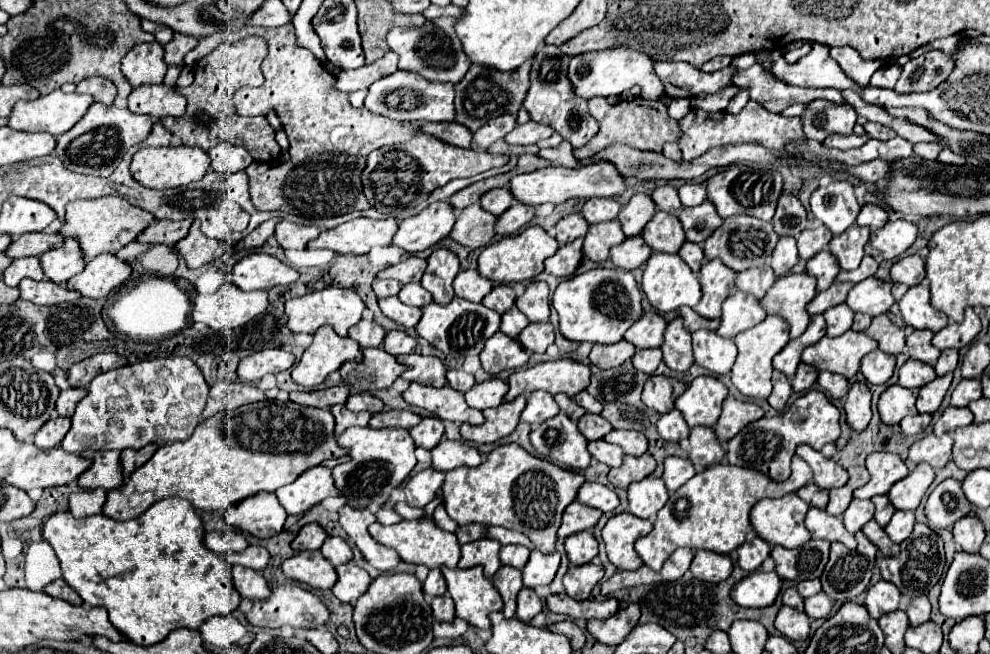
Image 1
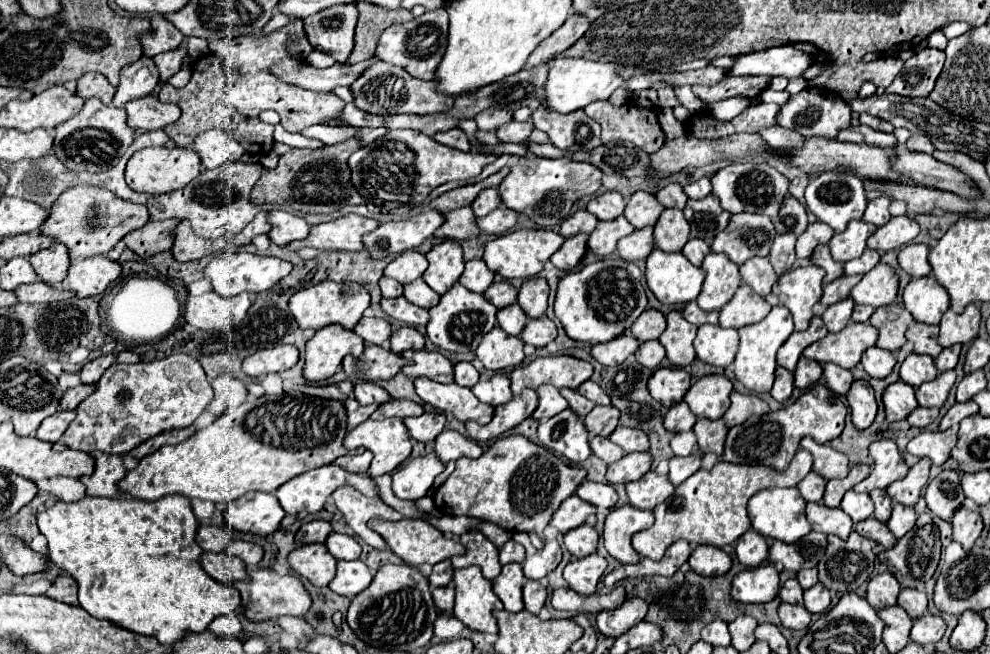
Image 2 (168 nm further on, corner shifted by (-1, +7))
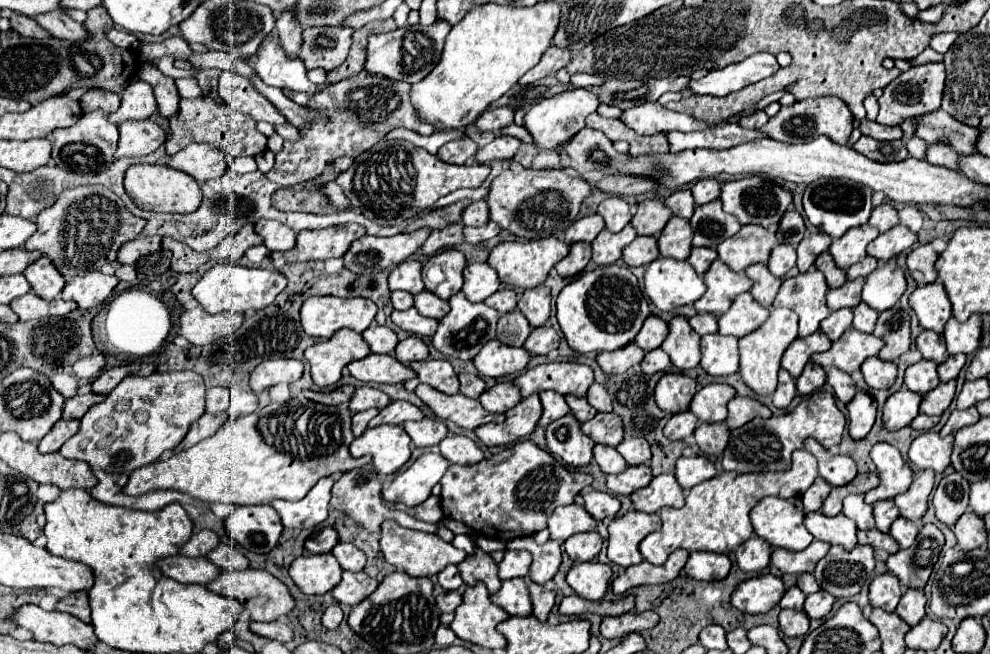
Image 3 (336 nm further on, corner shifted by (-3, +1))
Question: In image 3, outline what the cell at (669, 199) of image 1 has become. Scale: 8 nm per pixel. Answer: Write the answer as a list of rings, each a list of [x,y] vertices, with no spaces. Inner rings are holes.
[[[683,188],[683,190],[677,190],[673,192],[667,200],[665,200],[665,206],[675,214],[675,216],[681,216],[681,218],[687,218],[693,216],[693,210],[695,210],[695,202],[693,202],[693,196],[691,196],[691,190],[689,188]]]

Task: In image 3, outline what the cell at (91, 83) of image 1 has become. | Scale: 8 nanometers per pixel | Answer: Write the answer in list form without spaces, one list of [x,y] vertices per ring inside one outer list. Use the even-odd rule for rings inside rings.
[[[89,90],[81,96],[79,100],[83,112],[93,112],[93,110],[103,110],[105,114],[115,112],[121,106],[121,96],[115,92],[107,92],[107,90]]]

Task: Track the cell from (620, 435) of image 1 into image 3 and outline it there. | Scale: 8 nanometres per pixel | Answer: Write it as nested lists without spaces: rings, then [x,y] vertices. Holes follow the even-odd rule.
[[[625,438],[619,446],[617,452],[625,458],[625,462],[629,466],[639,466],[639,464],[647,464],[651,460],[651,450],[649,444],[641,438]]]

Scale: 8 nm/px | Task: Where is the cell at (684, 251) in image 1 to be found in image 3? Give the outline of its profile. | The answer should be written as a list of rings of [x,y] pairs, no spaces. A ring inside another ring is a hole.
[[[693,248],[691,256],[687,258],[687,262],[695,268],[697,274],[705,274],[707,268],[713,264],[713,260],[717,258],[717,250],[715,248]]]

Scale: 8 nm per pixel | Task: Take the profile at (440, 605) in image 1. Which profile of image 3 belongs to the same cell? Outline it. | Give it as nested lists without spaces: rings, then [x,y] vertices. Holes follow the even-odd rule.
[[[453,590],[453,592],[441,592],[437,594],[437,606],[441,612],[455,612],[457,606],[463,602],[461,596],[463,590]]]

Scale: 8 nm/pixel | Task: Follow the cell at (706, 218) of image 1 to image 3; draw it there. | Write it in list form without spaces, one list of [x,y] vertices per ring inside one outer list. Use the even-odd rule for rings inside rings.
[[[713,200],[695,208],[695,214],[691,216],[691,228],[695,232],[693,246],[717,248],[723,240],[735,236],[741,224],[733,214],[723,212],[721,200]]]

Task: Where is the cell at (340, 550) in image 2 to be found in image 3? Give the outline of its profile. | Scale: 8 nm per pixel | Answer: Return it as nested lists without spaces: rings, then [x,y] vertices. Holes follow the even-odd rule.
[[[339,542],[333,552],[331,552],[337,562],[341,564],[343,570],[349,570],[349,572],[361,572],[365,568],[365,554],[353,546],[353,544],[345,544],[345,542]]]

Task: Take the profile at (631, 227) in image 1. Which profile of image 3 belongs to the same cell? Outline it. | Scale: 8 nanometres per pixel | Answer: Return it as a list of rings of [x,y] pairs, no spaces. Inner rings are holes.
[[[643,200],[637,204],[637,212],[631,220],[631,226],[637,230],[637,234],[647,236],[659,236],[659,232],[665,228],[673,214],[661,200]]]

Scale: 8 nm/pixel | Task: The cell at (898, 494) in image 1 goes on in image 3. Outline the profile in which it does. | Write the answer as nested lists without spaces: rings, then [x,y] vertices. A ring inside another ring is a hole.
[[[923,470],[919,476],[915,476],[909,490],[895,498],[895,504],[901,512],[901,516],[907,520],[913,520],[913,522],[921,520],[923,514],[927,512],[927,502],[929,502],[931,490],[933,490],[933,472]]]

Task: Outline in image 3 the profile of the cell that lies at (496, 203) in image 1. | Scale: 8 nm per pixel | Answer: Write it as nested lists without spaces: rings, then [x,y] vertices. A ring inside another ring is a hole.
[[[479,200],[479,202],[471,202],[463,208],[461,220],[465,226],[483,226],[489,220],[489,208],[487,208],[487,200]]]

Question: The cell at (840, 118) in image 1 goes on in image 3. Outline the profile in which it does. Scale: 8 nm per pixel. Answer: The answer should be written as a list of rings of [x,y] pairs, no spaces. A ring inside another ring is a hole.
[[[825,96],[825,98],[809,98],[809,100],[801,100],[795,102],[793,106],[781,106],[779,114],[769,118],[769,122],[761,128],[761,132],[765,132],[769,138],[779,140],[779,142],[787,142],[787,144],[801,144],[801,142],[809,142],[817,136],[827,136],[837,144],[847,144],[851,132],[853,132],[853,114],[847,108],[847,104],[843,100],[839,100],[837,96]]]

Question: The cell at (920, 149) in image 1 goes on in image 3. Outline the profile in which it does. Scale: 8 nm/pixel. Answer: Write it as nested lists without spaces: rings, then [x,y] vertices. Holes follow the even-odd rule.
[[[917,136],[907,140],[907,150],[909,150],[909,156],[913,156],[913,158],[919,158],[919,160],[925,158],[925,148],[927,148],[927,144]]]

